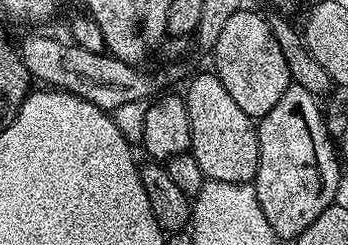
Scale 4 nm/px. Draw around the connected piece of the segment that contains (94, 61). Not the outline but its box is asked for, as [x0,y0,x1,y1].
[18,35,174,113]

